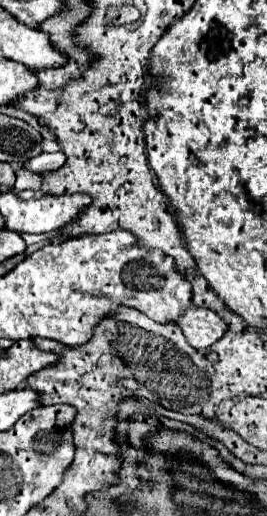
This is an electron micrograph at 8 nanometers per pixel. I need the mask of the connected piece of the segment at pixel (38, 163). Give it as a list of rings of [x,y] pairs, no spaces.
[[[57,151],[57,153],[41,153],[33,159],[29,159],[27,167],[35,173],[43,173],[43,171],[55,171],[65,163],[65,153]]]

